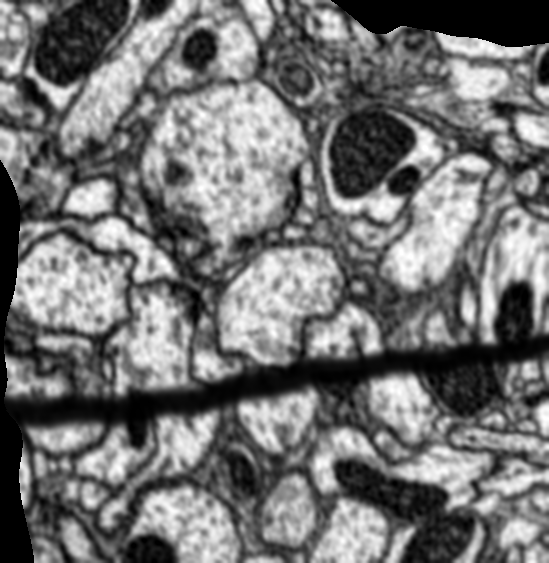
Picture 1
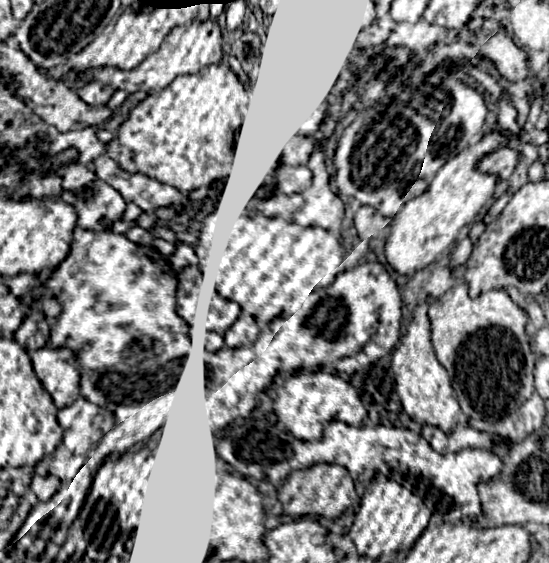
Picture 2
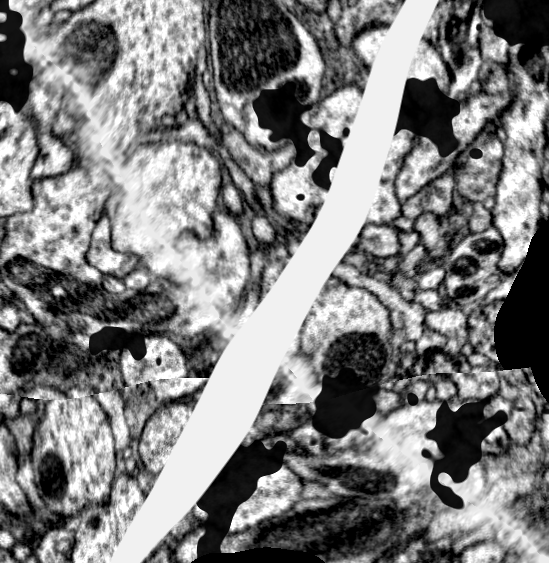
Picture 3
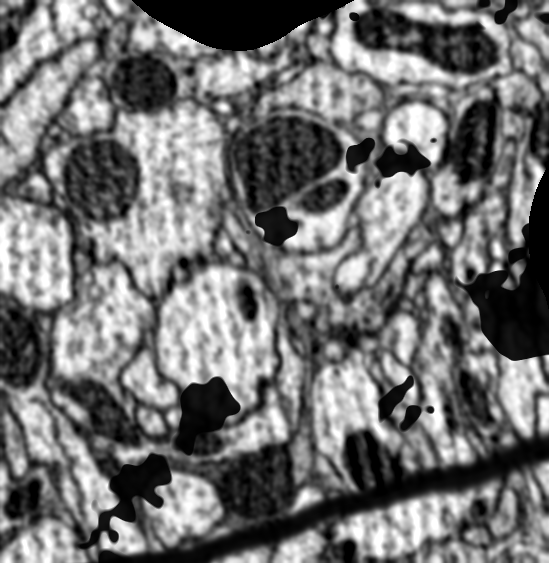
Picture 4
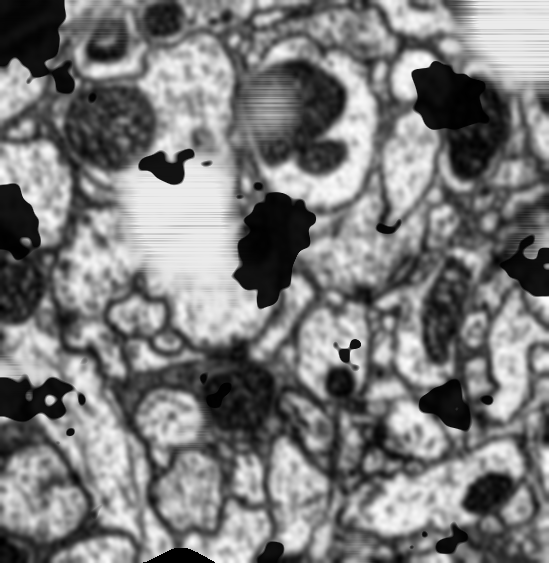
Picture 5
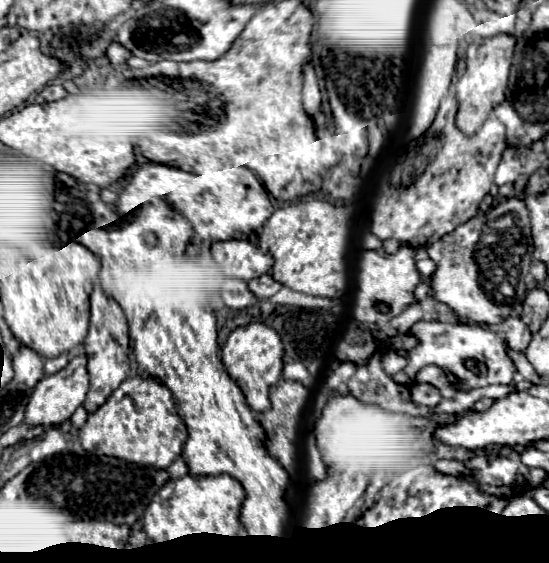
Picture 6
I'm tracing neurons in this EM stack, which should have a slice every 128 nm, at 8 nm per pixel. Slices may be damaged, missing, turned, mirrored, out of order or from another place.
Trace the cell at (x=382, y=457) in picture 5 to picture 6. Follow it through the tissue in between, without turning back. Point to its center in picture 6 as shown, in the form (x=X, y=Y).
(x=424, y=394)

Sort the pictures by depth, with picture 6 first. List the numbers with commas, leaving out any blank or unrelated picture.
6, 5, 4, 3, 1, 2

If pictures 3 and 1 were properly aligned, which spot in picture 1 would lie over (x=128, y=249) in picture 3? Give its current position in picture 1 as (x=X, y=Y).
(x=234, y=358)

